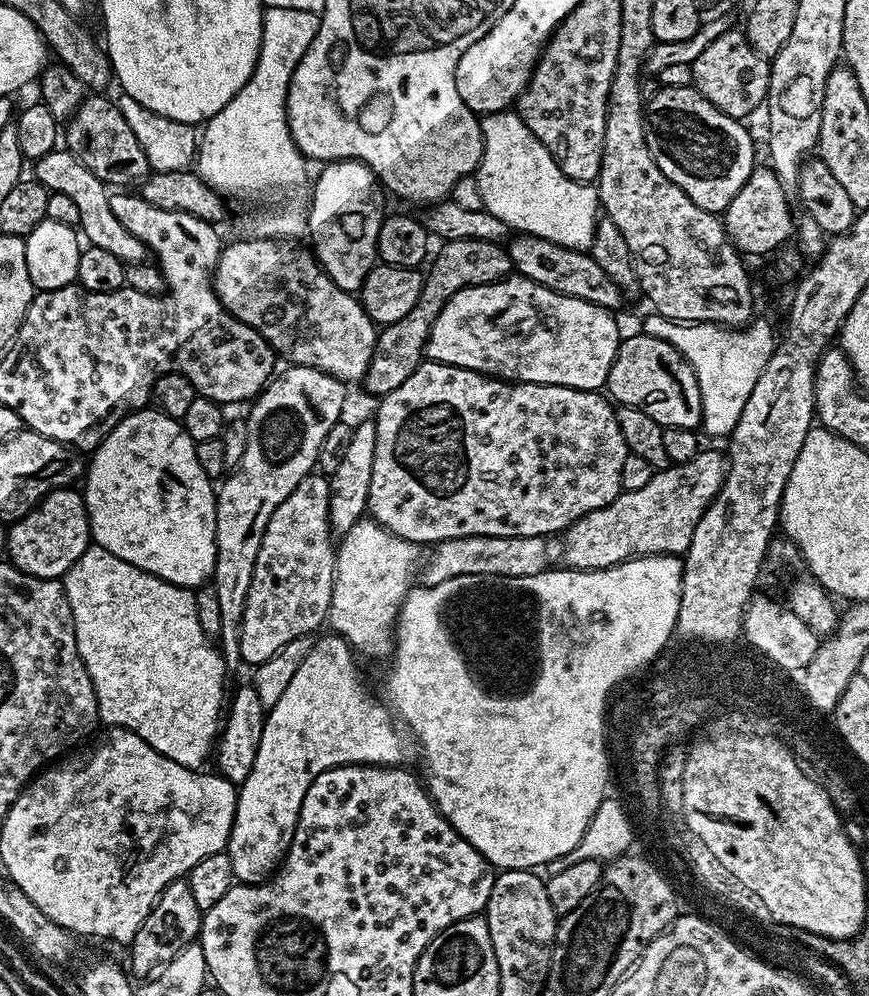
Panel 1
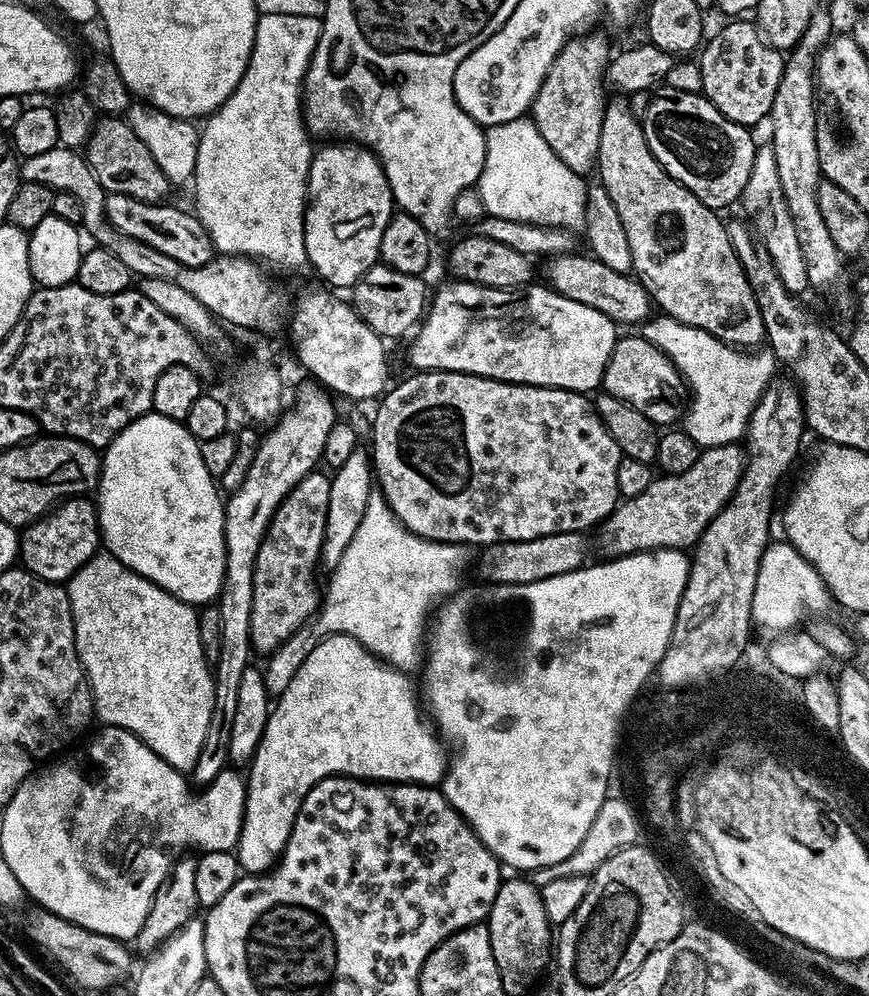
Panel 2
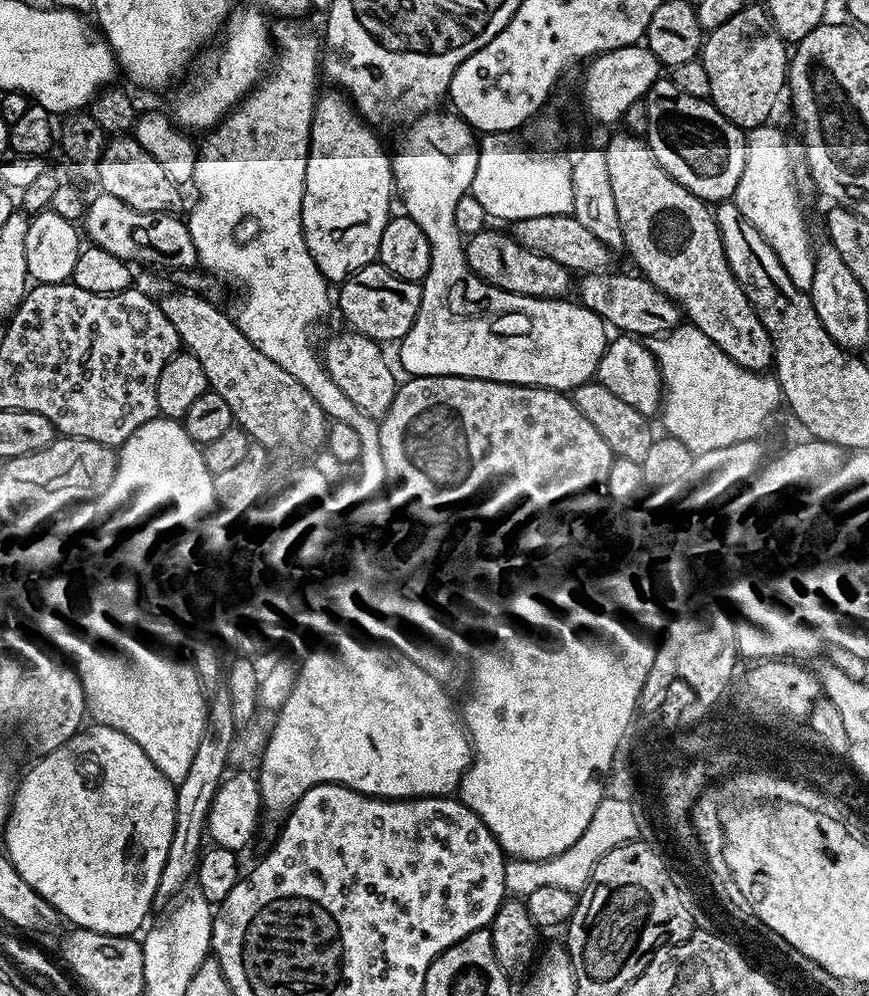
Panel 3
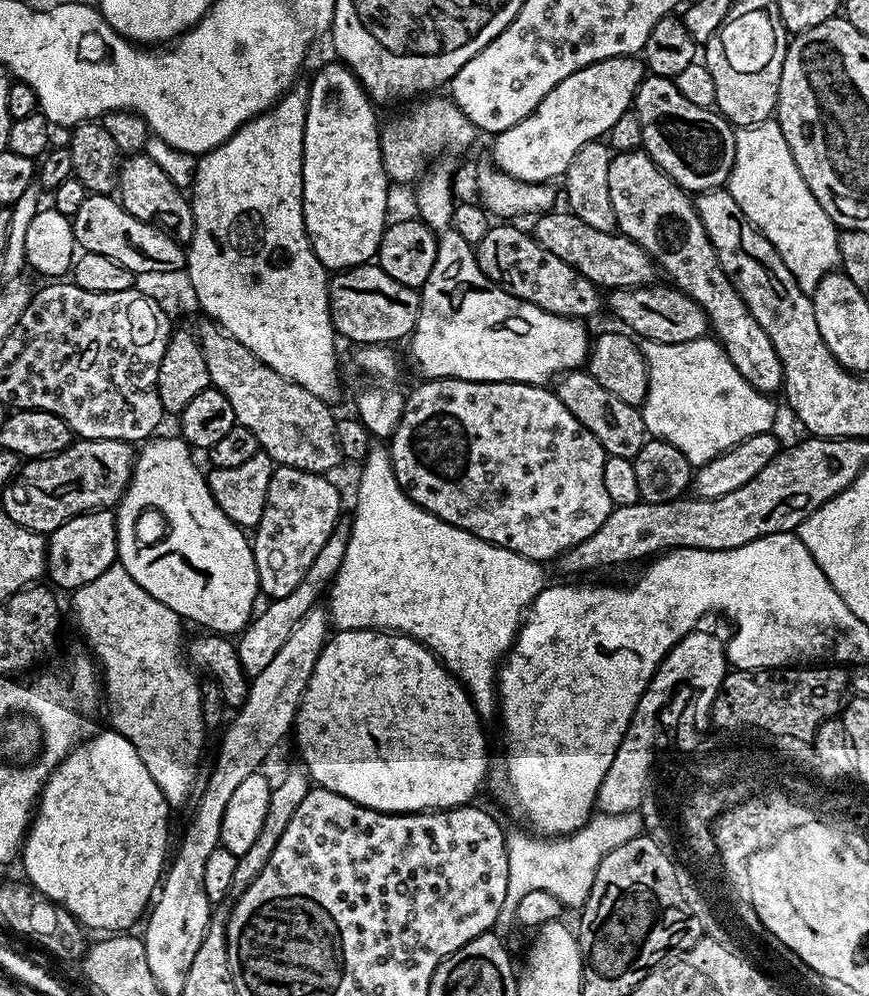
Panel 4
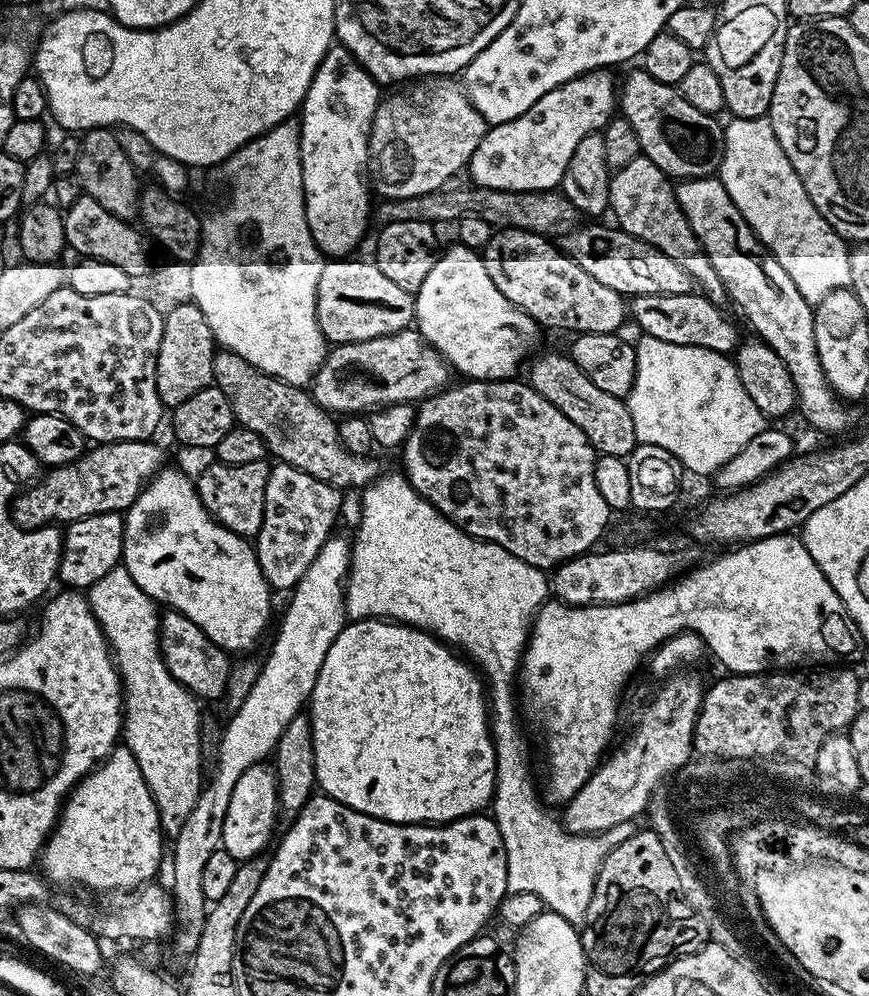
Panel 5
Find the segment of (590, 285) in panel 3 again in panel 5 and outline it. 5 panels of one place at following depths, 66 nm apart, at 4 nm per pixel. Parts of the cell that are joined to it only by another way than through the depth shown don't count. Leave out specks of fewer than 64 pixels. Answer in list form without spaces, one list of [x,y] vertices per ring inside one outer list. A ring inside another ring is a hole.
[[[693,290],[686,294],[642,294],[631,297],[630,316],[636,319],[636,324],[643,335],[650,338],[662,338],[662,342],[670,342],[674,346],[698,346],[702,350],[714,350],[725,354],[735,353],[741,343],[742,335],[734,325],[728,321],[727,316],[722,312],[721,305],[715,304],[707,296],[699,291]]]

